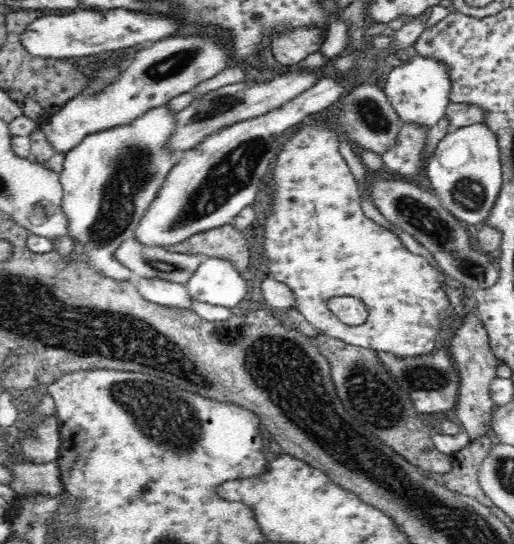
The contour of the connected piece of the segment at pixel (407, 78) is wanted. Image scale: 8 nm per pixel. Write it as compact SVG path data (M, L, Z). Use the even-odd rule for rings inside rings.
M418 54L408 59L405 64L392 67L383 87L383 92L388 96L401 123L428 129L444 118L444 111L449 104L448 91L450 91L450 78L444 64Z

